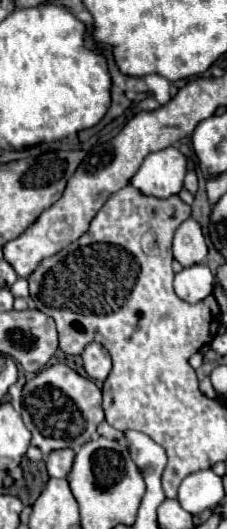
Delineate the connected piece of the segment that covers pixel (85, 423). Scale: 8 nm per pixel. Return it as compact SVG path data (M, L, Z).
M65 364L43 368L23 386L23 422L33 434L31 444L43 454L61 448L81 448L95 434L97 424L105 418L101 408L101 390L93 380L79 376Z

